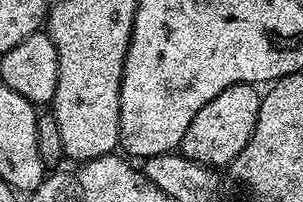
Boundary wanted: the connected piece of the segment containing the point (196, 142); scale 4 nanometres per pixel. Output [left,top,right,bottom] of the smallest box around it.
[180,84,261,170]

